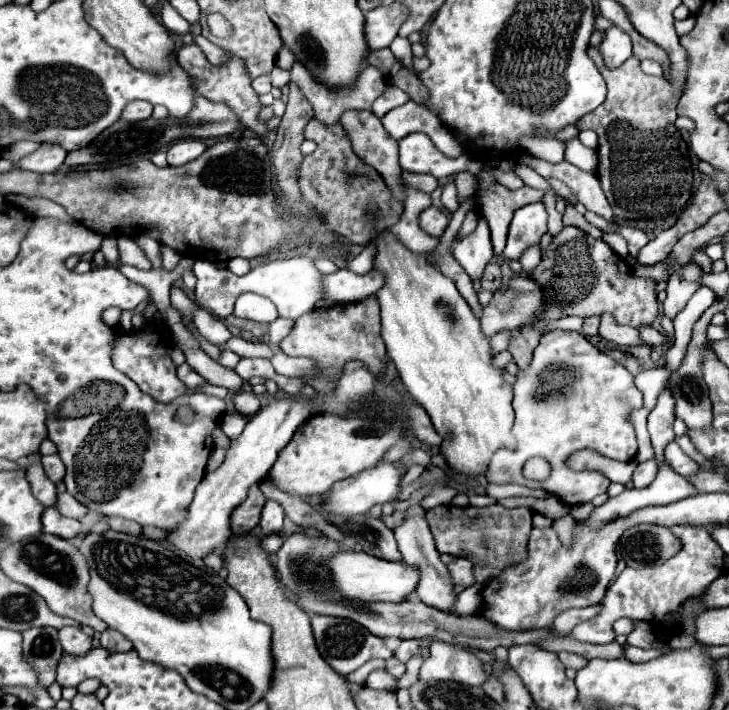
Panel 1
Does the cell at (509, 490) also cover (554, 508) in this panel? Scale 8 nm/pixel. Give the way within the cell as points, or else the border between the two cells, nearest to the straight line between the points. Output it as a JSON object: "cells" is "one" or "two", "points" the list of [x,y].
{"cells":"two","points":[[499,502],[503,499],[511,497],[534,497],[537,499],[546,499],[548,498],[548,496],[551,495]]}

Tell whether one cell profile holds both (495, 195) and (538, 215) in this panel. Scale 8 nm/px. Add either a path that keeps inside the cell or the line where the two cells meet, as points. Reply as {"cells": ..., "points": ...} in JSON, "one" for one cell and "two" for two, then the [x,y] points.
{"cells":"two","points":[[501,255],[507,244],[509,225],[514,212],[522,208],[522,206],[541,201]]}

